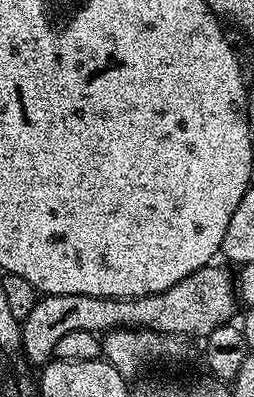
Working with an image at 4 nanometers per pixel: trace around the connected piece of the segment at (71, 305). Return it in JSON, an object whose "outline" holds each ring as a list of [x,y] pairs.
{"outline":[[[213,263],[186,275],[182,283],[174,283],[158,295],[145,297],[95,297],[94,295],[44,295],[37,300],[30,315],[22,318],[20,348],[35,367],[48,364],[58,339],[70,331],[88,331],[103,335],[109,329],[157,329],[160,333],[174,333],[177,337],[207,338],[218,327],[233,320],[238,306],[238,285],[220,263]]]}

